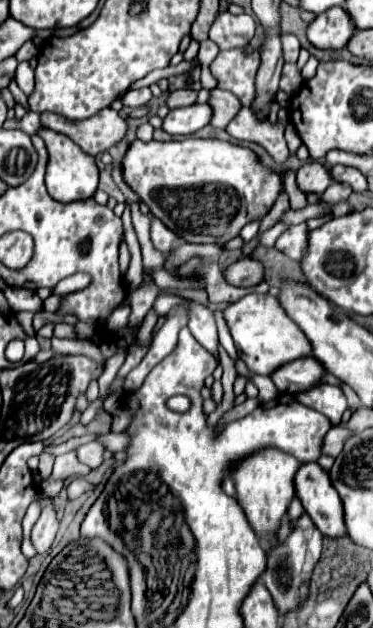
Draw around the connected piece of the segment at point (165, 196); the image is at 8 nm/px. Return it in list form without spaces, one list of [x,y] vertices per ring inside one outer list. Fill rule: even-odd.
[[[185,137],[181,141],[151,139],[147,143],[135,139],[121,159],[121,169],[123,181],[149,207],[151,215],[165,223],[173,233],[183,237],[187,243],[227,243],[239,235],[247,221],[263,219],[281,189],[279,175],[271,169],[265,169],[251,149],[217,139]]]

